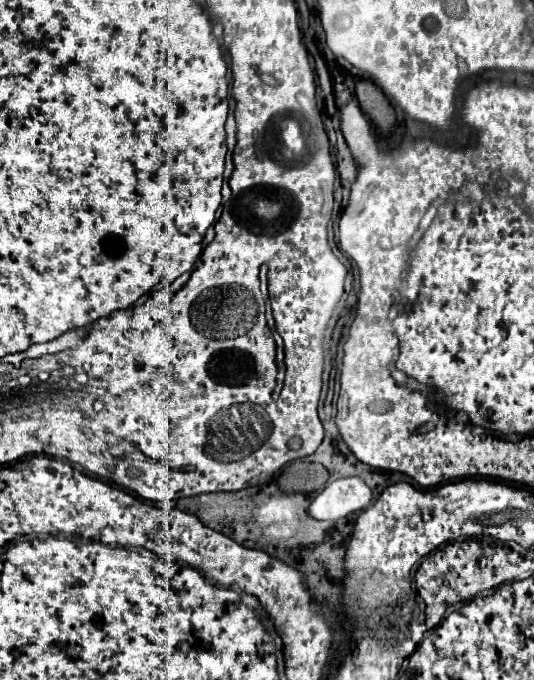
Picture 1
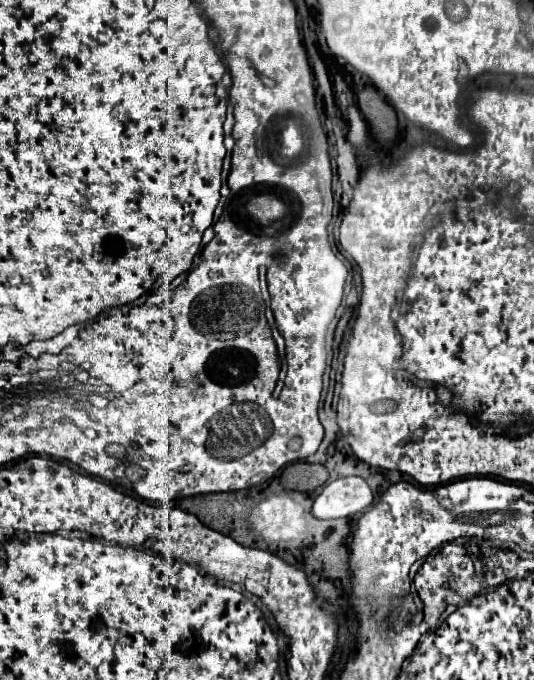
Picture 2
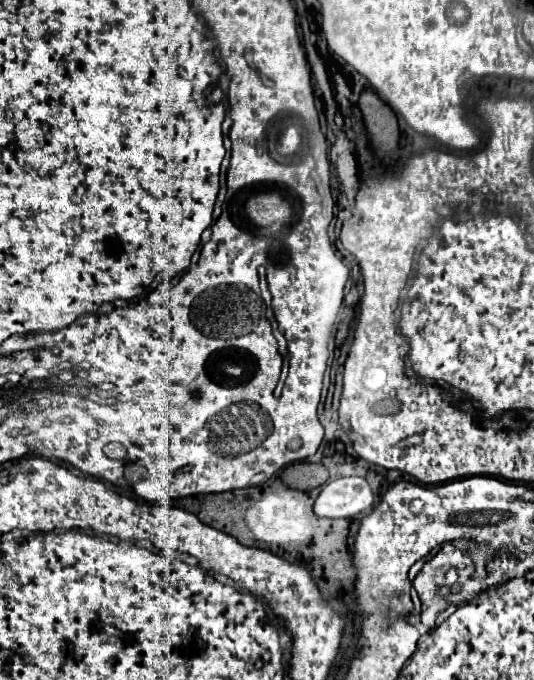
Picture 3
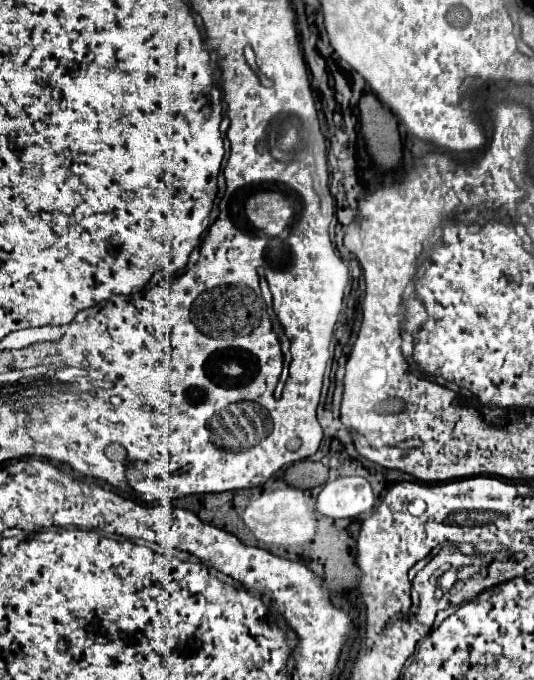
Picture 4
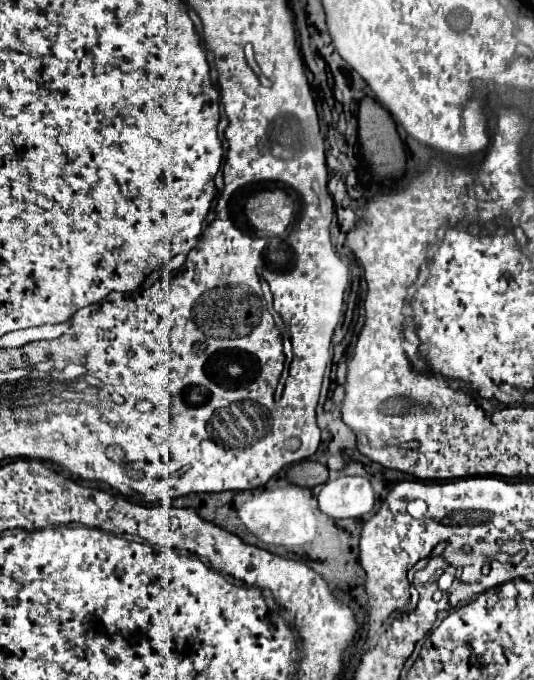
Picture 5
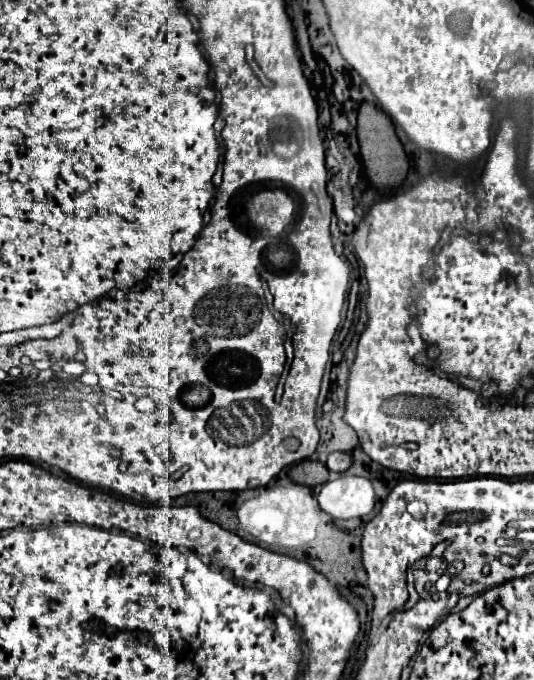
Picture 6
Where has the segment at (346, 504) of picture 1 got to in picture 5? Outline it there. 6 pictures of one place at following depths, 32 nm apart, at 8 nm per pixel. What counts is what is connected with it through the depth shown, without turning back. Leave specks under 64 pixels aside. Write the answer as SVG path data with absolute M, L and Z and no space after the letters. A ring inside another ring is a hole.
M342 476L326 482L318 494L318 508L330 518L360 518L374 508L374 492L362 476Z

